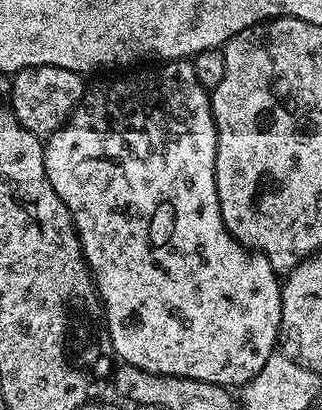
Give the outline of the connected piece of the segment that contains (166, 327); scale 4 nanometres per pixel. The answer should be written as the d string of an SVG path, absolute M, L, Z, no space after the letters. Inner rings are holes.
M174 59L172 61L162 62L154 71L141 71L138 75L125 75L122 79L101 79L98 83L89 83L86 86L85 94L77 103L77 110L70 115L67 122L56 131L55 134L48 136L44 140L45 149L45 168L47 169L47 177L51 181L51 185L55 189L55 193L59 193L59 197L63 201L63 205L67 205L67 209L73 218L73 228L77 231L77 237L81 241L81 253L85 257L85 265L89 269L89 274L93 277L93 286L97 292L98 299L101 300L103 308L103 323L109 328L109 345L112 354L116 356L122 364L134 367L135 369L143 369L147 373L155 375L170 375L179 379L194 379L195 381L203 381L204 383L214 383L220 387L230 389L240 389L246 383L258 375L263 369L263 365L267 365L267 361L274 355L275 348L279 343L281 335L281 283L279 282L278 272L267 261L267 257L260 253L254 253L245 244L240 243L237 238L227 229L227 225L221 216L219 209L219 197L217 196L217 178L215 177L215 153L217 152L217 126L213 120L213 104L211 95L203 85L199 83L199 79L195 75L195 69L192 62L187 59Z

